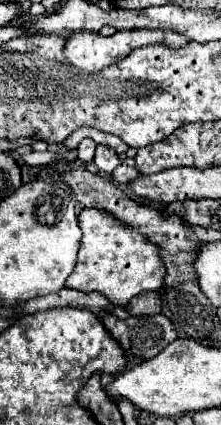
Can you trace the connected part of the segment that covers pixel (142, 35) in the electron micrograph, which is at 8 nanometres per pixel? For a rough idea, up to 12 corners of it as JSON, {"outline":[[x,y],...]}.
{"outline":[[162,29],[72,33],[64,55],[82,71],[114,65],[136,47],[182,49],[190,39]]}

